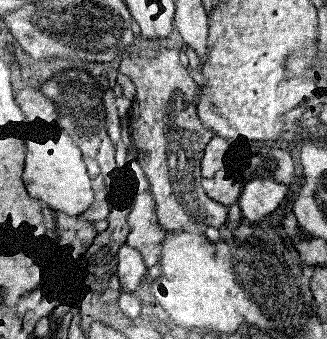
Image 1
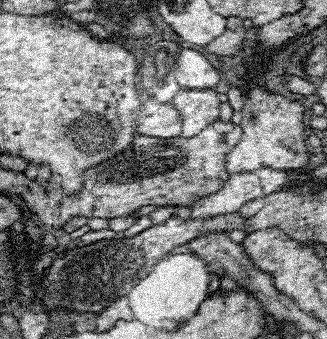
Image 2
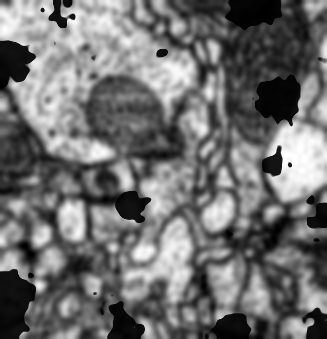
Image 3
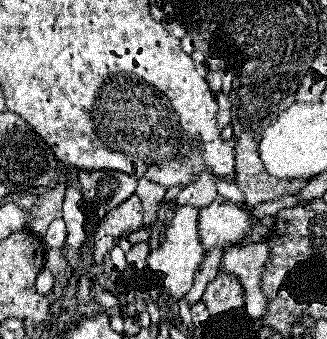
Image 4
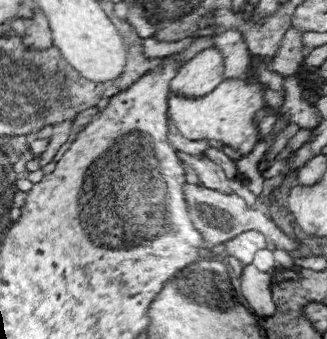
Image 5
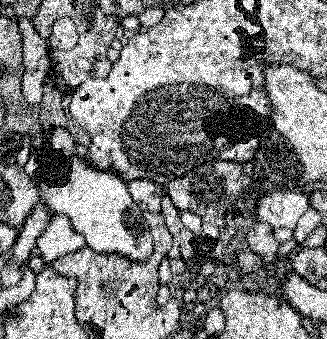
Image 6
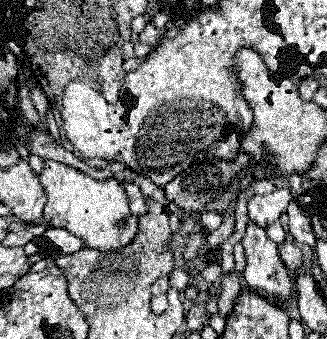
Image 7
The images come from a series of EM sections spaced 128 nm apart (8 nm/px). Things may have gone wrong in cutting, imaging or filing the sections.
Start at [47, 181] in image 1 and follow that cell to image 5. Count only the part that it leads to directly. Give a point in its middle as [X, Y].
[80, 27]

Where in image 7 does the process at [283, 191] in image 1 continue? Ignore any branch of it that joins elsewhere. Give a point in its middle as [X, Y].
[264, 271]

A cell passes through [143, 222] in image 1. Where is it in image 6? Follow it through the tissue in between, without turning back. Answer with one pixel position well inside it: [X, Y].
[57, 241]

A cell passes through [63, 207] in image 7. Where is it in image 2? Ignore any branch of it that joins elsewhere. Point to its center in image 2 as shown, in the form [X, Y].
[272, 128]

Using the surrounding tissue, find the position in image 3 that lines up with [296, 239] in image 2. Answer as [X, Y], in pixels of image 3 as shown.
[251, 281]

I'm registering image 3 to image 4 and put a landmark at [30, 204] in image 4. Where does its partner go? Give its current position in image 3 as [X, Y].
[25, 212]

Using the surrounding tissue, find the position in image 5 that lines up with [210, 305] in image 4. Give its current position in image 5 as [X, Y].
[271, 71]

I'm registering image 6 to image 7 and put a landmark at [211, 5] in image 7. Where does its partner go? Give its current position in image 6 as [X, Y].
[210, 0]

